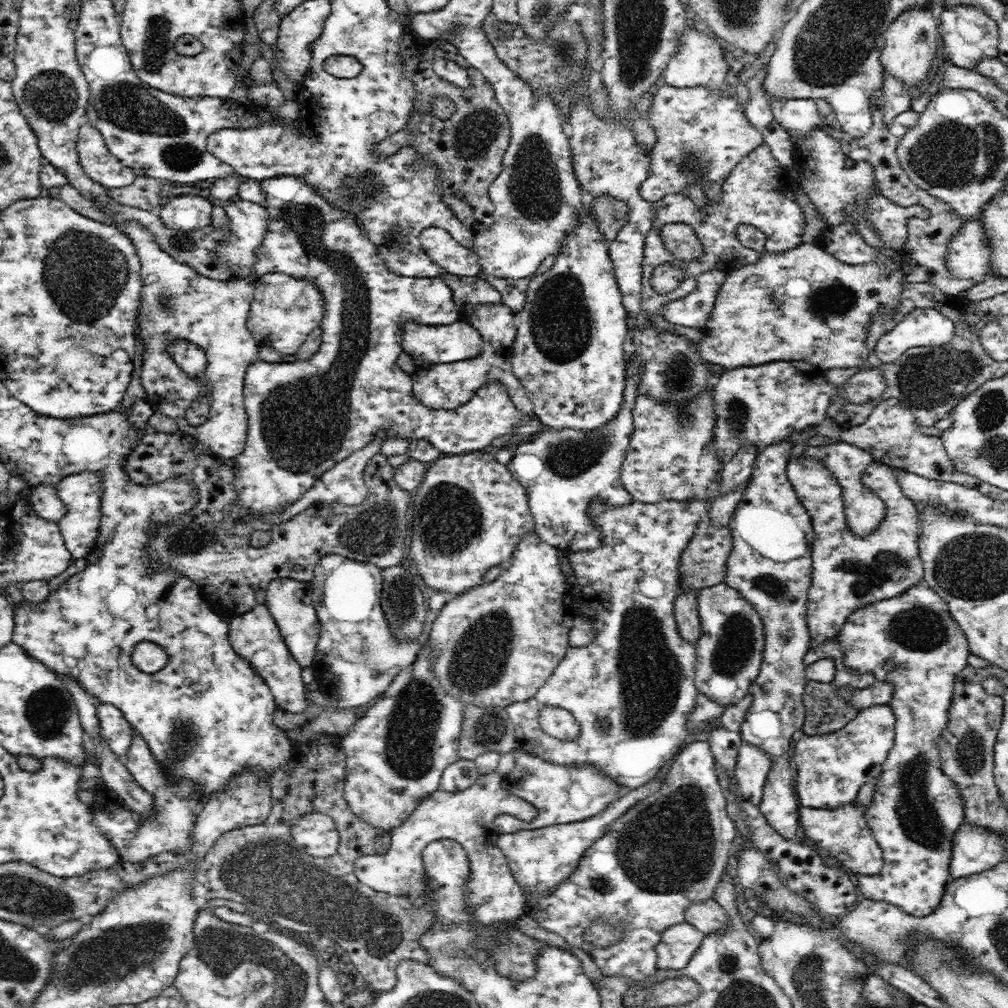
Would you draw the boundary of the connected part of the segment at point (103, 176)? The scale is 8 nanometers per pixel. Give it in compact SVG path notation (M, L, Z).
M90 122L84 123L79 131L77 151L80 165L86 172L86 175L94 182L101 184L107 189L128 186L136 179L134 172L125 165L123 166L110 152L110 149L106 145L106 141L104 141L104 137L102 137L100 131L98 131L94 125L90 124Z

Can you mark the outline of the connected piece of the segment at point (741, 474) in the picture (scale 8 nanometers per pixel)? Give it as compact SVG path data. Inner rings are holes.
M750 444L746 450L738 450L732 460L723 464L720 473L720 493L730 492L732 488L744 484L748 478L751 478L757 454L758 448Z

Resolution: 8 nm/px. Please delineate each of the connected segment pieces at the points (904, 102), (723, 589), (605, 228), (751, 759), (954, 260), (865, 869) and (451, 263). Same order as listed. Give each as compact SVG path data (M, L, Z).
M888 75L885 77L883 87L880 90L883 91L885 103L883 120L885 126L890 128L890 123L898 114L911 109L910 89L904 87L904 83L900 79Z
M725 582L700 591L697 606L701 623L701 635L696 644L697 692L724 708L738 704L759 675L765 650L764 624L752 603Z
M602 195L592 202L592 213L607 243L616 239L620 228L628 221L626 202L614 199L610 195Z
M746 742L740 745L734 778L737 779L736 785L742 793L742 798L754 806L759 806L762 802L764 784L770 768L772 768L772 759L766 751Z
M966 220L954 236L947 256L948 270L954 276L979 283L990 271L990 246L987 230L978 220Z
M855 801L834 810L801 807L799 808L799 826L812 842L828 850L832 862L842 865L856 875L867 877L881 871L883 856L878 841L870 832L865 816L866 807L858 807Z
M438 225L425 228L419 242L426 255L444 272L464 277L481 276L481 264L474 248L460 245L444 228Z

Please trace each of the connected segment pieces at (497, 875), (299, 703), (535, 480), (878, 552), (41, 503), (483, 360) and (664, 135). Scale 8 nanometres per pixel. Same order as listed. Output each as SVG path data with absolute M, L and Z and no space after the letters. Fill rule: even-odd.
M495 771L490 772L490 774L479 774L478 780L466 790L446 792L439 788L436 792L428 795L400 826L394 827L389 832L391 843L383 855L362 855L356 860L354 874L356 874L357 879L378 892L387 892L396 896L409 896L410 892L414 892L411 901L428 909L428 895L424 893L424 890L426 890L426 884L424 884L426 871L424 871L423 866L422 850L428 846L429 842L434 840L452 839L463 846L470 860L471 873L465 886L465 899L473 920L488 926L492 922L519 918L524 913L524 891L516 883L514 875L510 872L506 856L501 850L497 850L493 844L493 838L498 834L494 823L500 815L512 815L518 822L532 823L536 821L538 809L532 803L516 796L515 793L508 794L503 786L502 779Z
M256 604L250 612L230 618L229 627L229 640L232 649L242 659L246 659L265 680L274 695L277 708L287 713L303 713L308 705L307 689L301 675L303 667L292 657L280 634L278 625L276 625L276 620L270 614L266 604Z
M633 354L626 361L627 376L624 383L624 402L620 412L606 424L594 430L579 428L545 427L540 433L512 449L508 471L526 489L528 504L535 520L534 530L552 546L564 551L578 552L598 548L600 531L586 516L590 500L601 500L611 506L626 506L633 496L620 480L622 462L626 458L634 432L632 407L637 394L641 368L635 364Z
M803 454L798 458L789 459L787 464L787 477L794 485L796 495L802 501L811 516L810 520L815 535L808 557L812 561L811 585L807 595L807 624L812 638L811 648L819 648L825 639L834 638L846 625L849 616L858 612L860 608L866 608L869 604L896 598L914 588L920 580L923 580L924 565L919 555L919 518L918 510L914 501L906 498L897 481L897 470L887 464L873 461L864 472L862 472L862 483L876 493L886 503L886 517L882 527L876 531L873 540L862 536L856 536L846 524L845 510L843 509L842 487L834 473L818 459L810 459Z
M38 484L31 489L29 498L31 508L39 517L57 523L65 514L66 507L58 498L54 484Z
M504 302L500 304L478 304L474 312L468 312L459 320L470 323L482 335L482 352L476 358L464 359L454 363L432 363L424 372L413 372L413 393L428 408L458 408L487 383L502 383L509 392L510 398L520 411L521 420L535 414L532 401L527 396L524 385L516 378L511 365L513 344L517 327L513 322L514 313Z
M660 83L654 89L653 98L649 124L654 128L658 140L651 150L650 174L640 188L640 195L648 202L655 203L672 192L684 192L684 188L690 184L700 184L702 187L704 184L722 185L739 161L763 143L763 135L747 120L732 87L724 89L720 95L704 85L678 88Z

